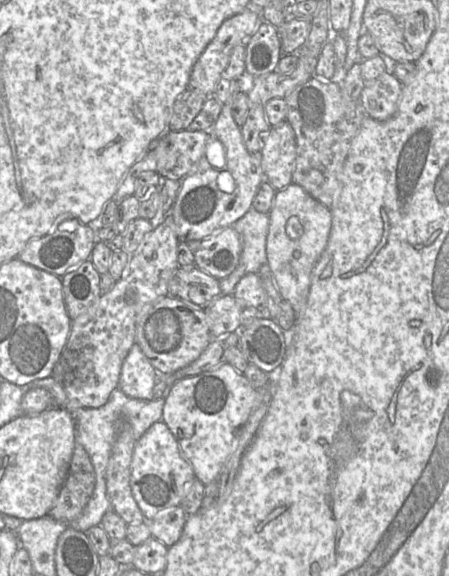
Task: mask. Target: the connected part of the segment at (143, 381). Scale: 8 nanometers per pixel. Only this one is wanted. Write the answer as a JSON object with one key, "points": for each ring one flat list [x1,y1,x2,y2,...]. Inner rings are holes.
{"points":[[134,344,123,361,118,389,134,399,152,400,158,376,159,373,148,361,140,347]]}

